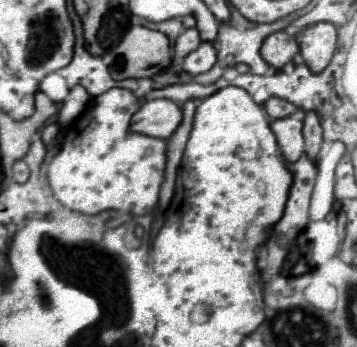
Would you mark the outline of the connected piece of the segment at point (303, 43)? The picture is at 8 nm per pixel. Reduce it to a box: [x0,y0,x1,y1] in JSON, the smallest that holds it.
[297,22,337,72]

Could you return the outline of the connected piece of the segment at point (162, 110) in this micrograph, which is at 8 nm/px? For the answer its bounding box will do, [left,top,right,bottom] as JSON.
[131,98,183,140]

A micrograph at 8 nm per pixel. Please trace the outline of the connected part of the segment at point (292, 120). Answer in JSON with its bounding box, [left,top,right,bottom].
[271,116,303,162]

